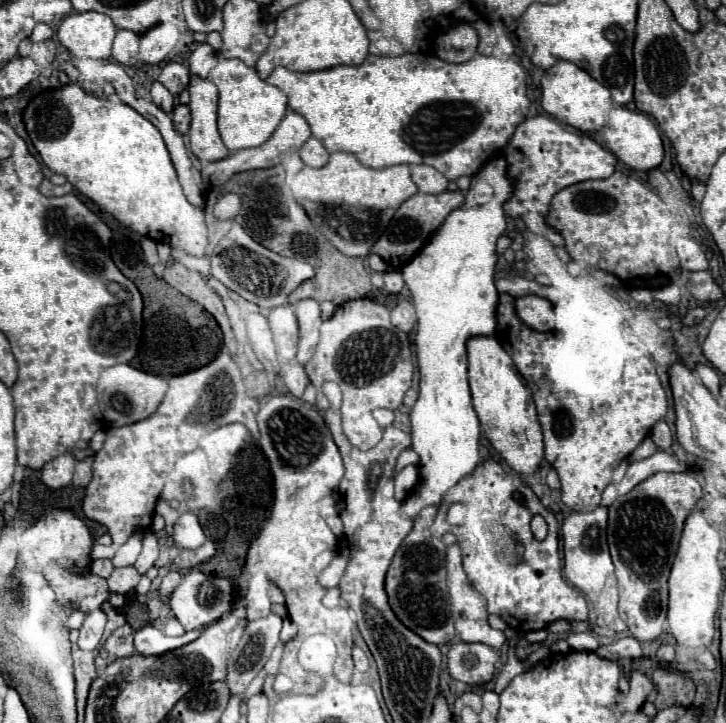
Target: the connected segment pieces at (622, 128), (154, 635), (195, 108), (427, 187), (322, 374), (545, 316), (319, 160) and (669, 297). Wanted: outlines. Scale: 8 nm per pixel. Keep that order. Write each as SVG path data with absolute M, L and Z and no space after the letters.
M612 108L606 120L606 126L602 128L602 136L606 140L608 150L626 166L634 168L634 170L652 170L658 168L662 164L664 158L664 146L662 146L662 138L658 128L654 126L654 122L640 114L640 112L632 112L628 108Z
M144 626L134 634L134 650L140 656L162 656L168 650L182 648L184 644L194 642L206 628L186 630L182 636L166 636L162 630L154 626Z
M190 76L190 150L200 160L222 160L230 152L222 144L216 128L216 108L218 108L218 88L212 80Z
M412 166L412 180L424 194L442 194L448 190L448 180L432 166Z
M368 298L344 302L330 320L322 322L320 342L314 358L306 364L306 374L318 392L328 380L342 388L344 436L354 448L370 450L382 440L382 428L372 412L376 408L398 410L406 390L412 386L414 364L408 336L392 326L386 306Z
M522 296L516 298L518 318L538 332L554 330L554 306L550 300L540 296Z
M310 138L306 140L306 144L300 148L300 158L306 166L314 166L314 168L320 168L320 166L326 166L328 164L328 150L322 146L322 142L318 138Z
M670 284L670 286L664 286L664 288L656 288L652 294L654 294L656 300L660 300L664 304L680 304L680 296L682 296L680 286L676 286L676 284Z

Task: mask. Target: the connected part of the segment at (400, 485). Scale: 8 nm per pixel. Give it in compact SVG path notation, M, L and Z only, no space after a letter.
M418 466L402 468L394 476L394 482L396 482L396 500L404 500L414 490L414 486L418 482Z

